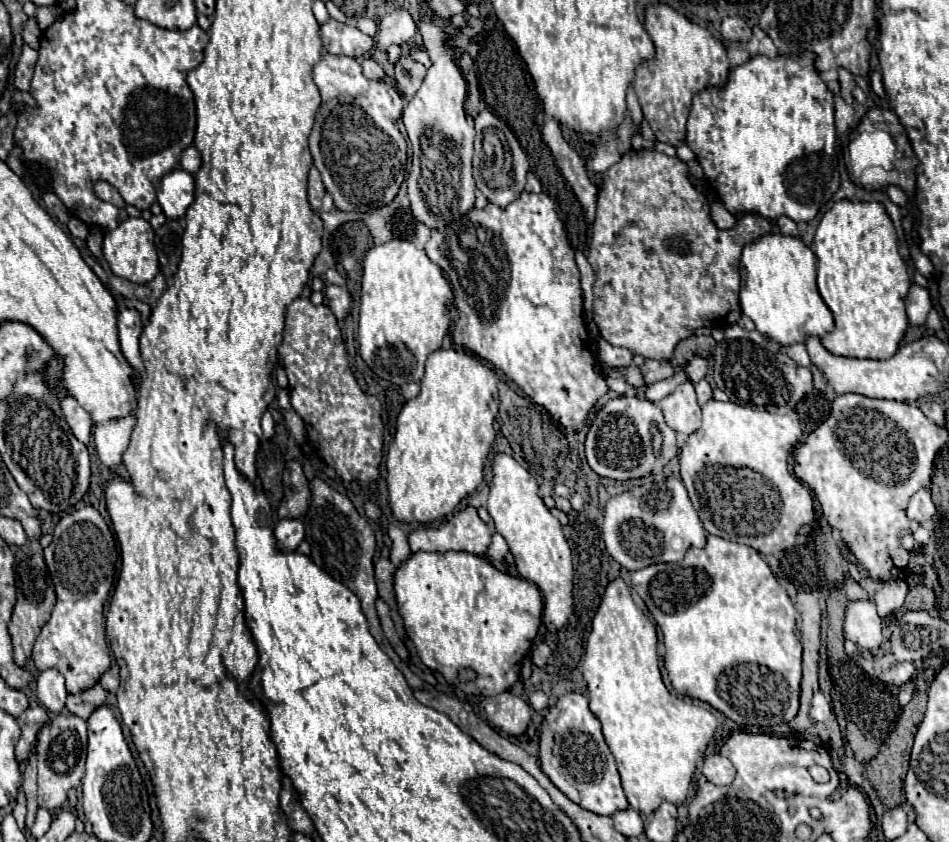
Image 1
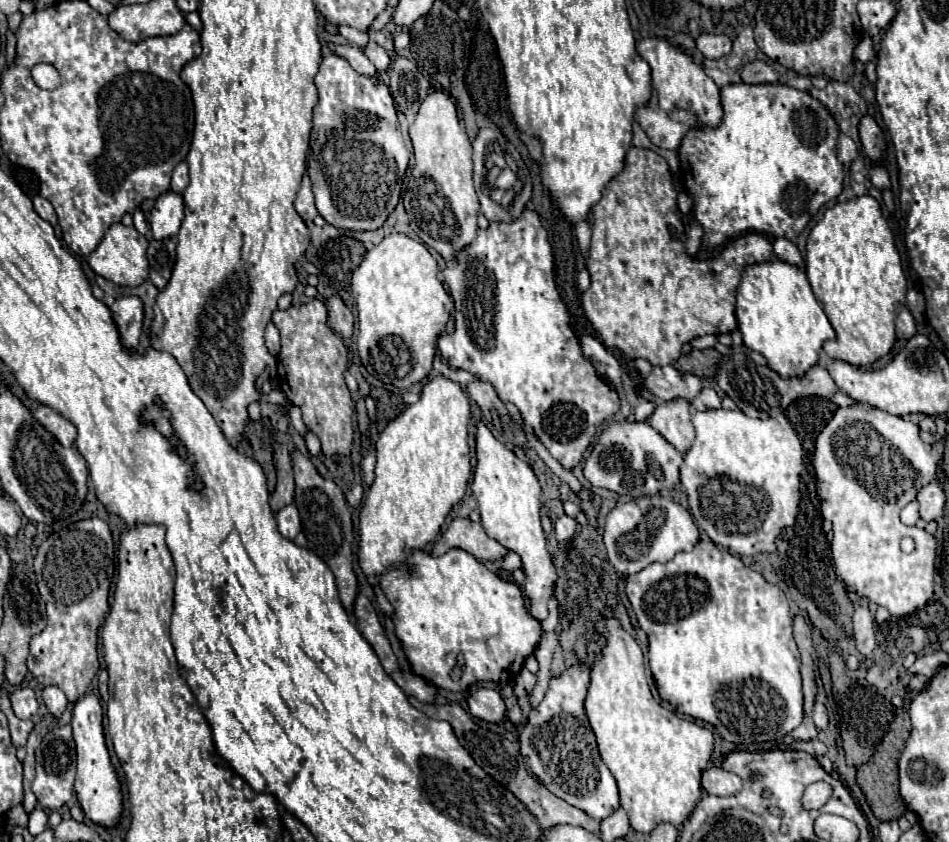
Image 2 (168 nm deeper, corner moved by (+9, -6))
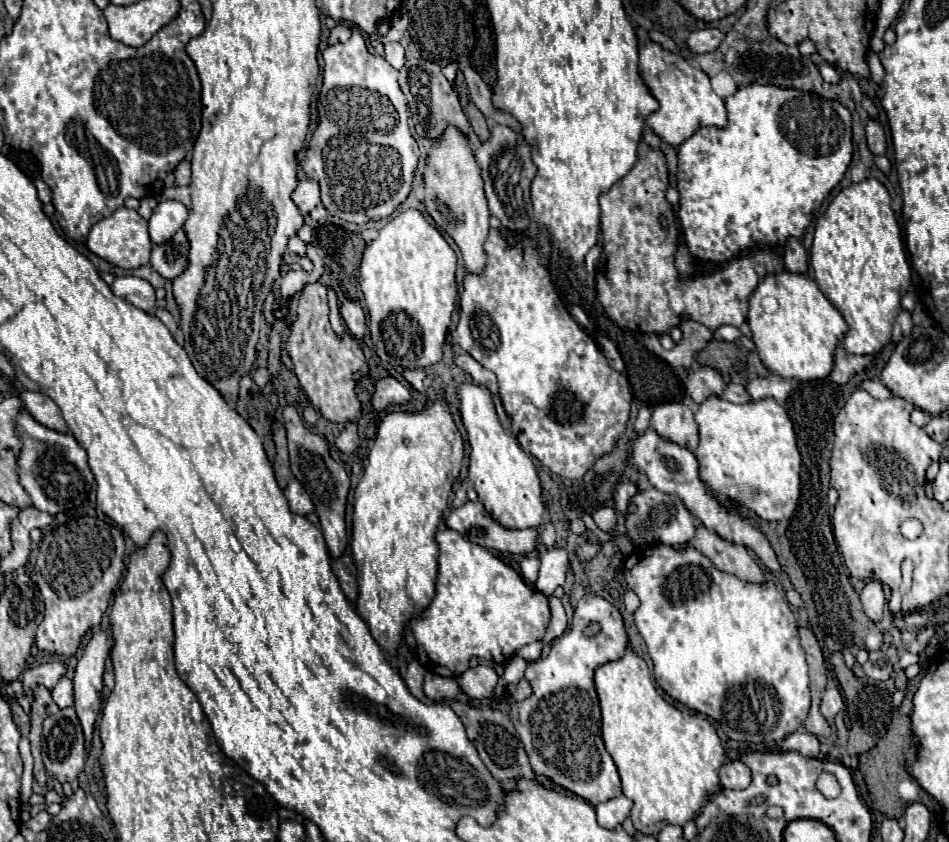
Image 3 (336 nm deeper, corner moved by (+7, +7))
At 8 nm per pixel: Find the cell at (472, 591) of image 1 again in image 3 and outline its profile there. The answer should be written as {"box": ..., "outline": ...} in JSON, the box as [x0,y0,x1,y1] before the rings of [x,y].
{"box":[411,530,551,676],"outline":[[[441,530],[437,532],[435,540],[439,546],[439,574],[435,580],[435,596],[419,618],[411,618],[411,630],[417,640],[417,660],[425,666],[425,670],[439,676],[461,676],[467,670],[471,656],[507,664],[517,650],[543,638],[551,614],[549,602],[541,592],[531,590],[511,566],[503,564],[487,548],[465,540],[455,530]]]}

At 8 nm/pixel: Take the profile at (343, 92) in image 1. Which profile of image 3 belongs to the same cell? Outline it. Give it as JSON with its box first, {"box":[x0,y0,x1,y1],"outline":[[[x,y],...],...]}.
{"box":[303,28,419,224],"outline":[[[353,28],[353,36],[345,42],[345,44],[333,44],[329,46],[325,52],[323,52],[323,60],[325,60],[325,68],[323,68],[323,88],[319,92],[319,104],[317,104],[317,110],[319,110],[319,124],[311,136],[311,146],[305,150],[305,158],[303,158],[303,170],[309,178],[317,180],[319,186],[321,186],[321,202],[323,206],[327,208],[329,214],[341,218],[341,220],[347,220],[347,222],[355,222],[355,224],[365,224],[369,220],[383,220],[383,218],[389,218],[397,208],[399,204],[407,198],[407,194],[411,192],[411,182],[413,182],[413,176],[415,176],[415,170],[417,170],[417,160],[419,160],[419,148],[417,148],[417,142],[415,138],[411,136],[409,132],[409,124],[407,124],[407,100],[397,84],[397,70],[381,56],[373,56],[369,50],[367,50],[367,42],[365,42],[365,36]]]}

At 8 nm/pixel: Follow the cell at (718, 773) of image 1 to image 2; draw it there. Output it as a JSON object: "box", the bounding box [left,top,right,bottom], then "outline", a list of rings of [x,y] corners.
{"box":[701,767,743,797],"outline":[[[709,767],[703,773],[701,783],[709,795],[719,795],[719,797],[737,795],[743,789],[743,781],[735,773],[729,773],[729,771],[719,769],[719,767]]]}

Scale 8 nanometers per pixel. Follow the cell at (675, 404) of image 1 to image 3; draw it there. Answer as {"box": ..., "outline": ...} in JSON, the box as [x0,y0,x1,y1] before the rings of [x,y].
{"box":[651,402,699,450],"outline":[[[665,402],[655,406],[651,416],[651,428],[659,436],[689,450],[693,450],[699,442],[697,422],[693,418],[691,408],[683,402]]]}

